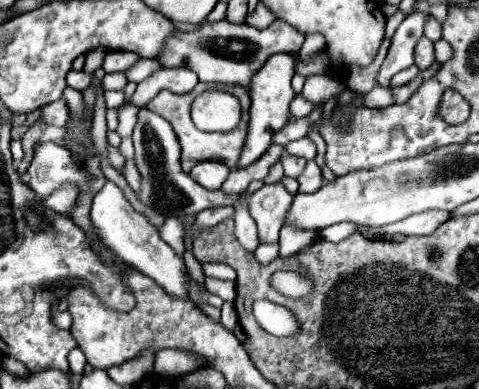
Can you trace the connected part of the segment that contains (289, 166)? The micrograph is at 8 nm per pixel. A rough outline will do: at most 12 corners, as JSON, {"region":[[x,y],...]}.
{"region":[[284,157],[281,163],[285,176],[297,178],[307,160]]}

